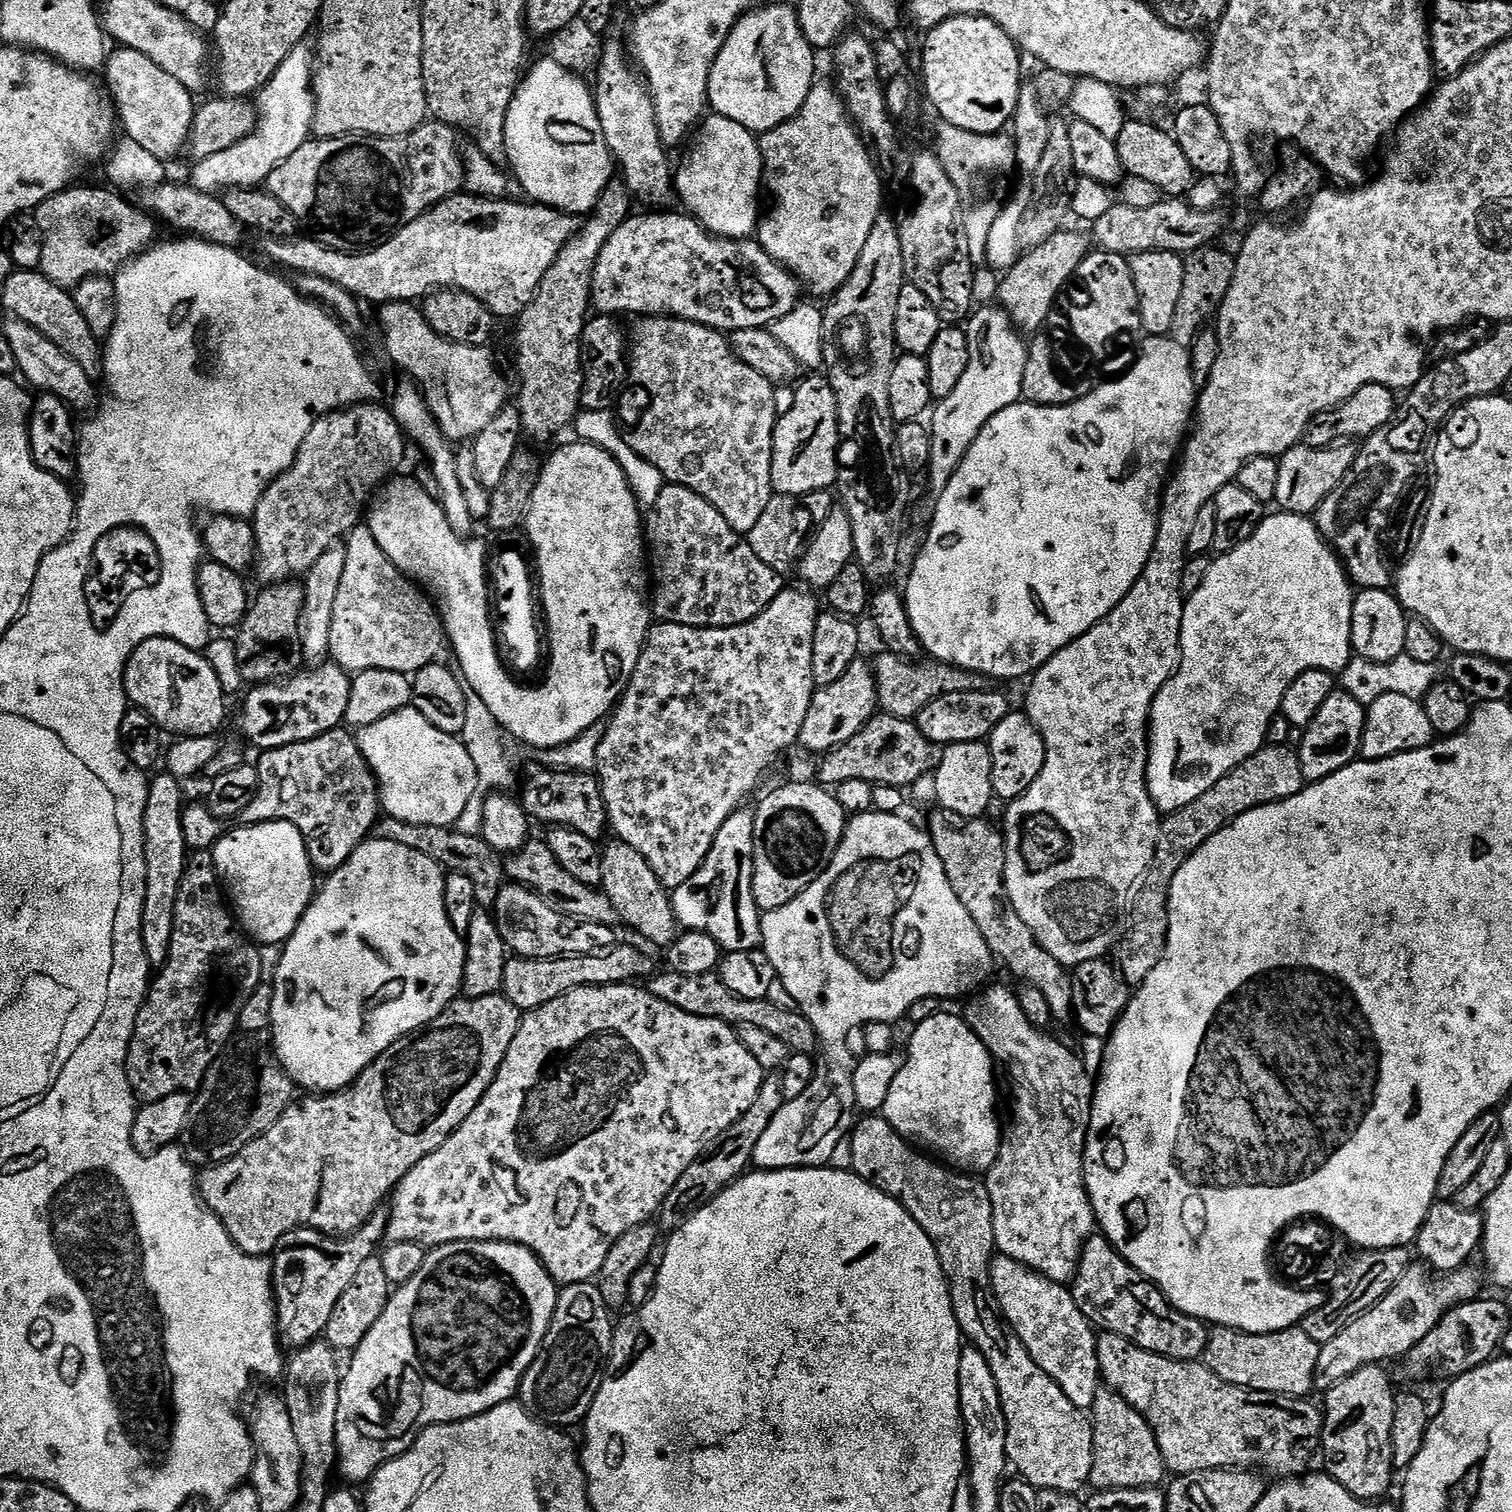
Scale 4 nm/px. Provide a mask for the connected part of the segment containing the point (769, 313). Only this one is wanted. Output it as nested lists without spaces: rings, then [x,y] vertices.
[[[652,210],[649,216],[629,215],[628,221],[610,234],[594,266],[591,307],[597,313],[674,316],[725,334],[747,328],[768,328],[783,321],[783,316],[793,315],[802,300],[802,285],[784,265],[770,258],[759,242],[752,238],[728,240],[725,236],[714,236],[700,225],[699,220],[668,211],[672,210]]]

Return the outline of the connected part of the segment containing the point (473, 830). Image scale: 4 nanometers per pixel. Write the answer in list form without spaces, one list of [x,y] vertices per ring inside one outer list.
[[[465,687],[464,697],[466,698],[466,725],[463,727],[460,739],[466,746],[470,758],[474,759],[477,786],[473,797],[470,798],[468,809],[463,812],[462,819],[458,821],[456,830],[460,833],[479,835],[482,814],[491,792],[493,790],[510,790],[508,788],[512,787],[516,780],[516,758],[509,754],[506,746],[507,735],[497,719],[487,709],[482,698],[478,697],[478,694],[474,693],[470,687]]]

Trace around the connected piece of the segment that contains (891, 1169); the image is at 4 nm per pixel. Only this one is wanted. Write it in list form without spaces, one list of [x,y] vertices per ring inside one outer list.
[[[868,1114],[863,1119],[864,1121],[861,1124],[859,1121],[850,1132],[853,1150],[851,1171],[898,1201],[908,1211],[910,1218],[914,1218],[914,1222],[918,1222],[918,1226],[922,1226],[922,1230],[926,1230],[926,1234],[934,1242],[944,1277],[948,1280],[954,1318],[958,1322],[963,1339],[971,1347],[978,1349],[986,1358],[986,1362],[990,1362],[994,1382],[998,1382],[1002,1414],[1006,1414],[1006,1454],[1009,1465],[1013,1469],[1017,1468],[1020,1471],[1017,1473],[1037,1490],[1045,1488],[1079,1493],[1080,1487],[1088,1484],[1092,1469],[1092,1421],[1086,1415],[1085,1409],[1074,1406],[1074,1402],[1070,1402],[1070,1398],[1062,1394],[1058,1382],[1054,1382],[1054,1378],[1050,1378],[1050,1374],[1046,1374],[1046,1370],[1042,1370],[1038,1362],[1030,1358],[1027,1350],[1017,1347],[1016,1360],[1012,1360],[1012,1348],[1004,1344],[1005,1329],[1002,1327],[1002,1317],[997,1309],[996,1299],[992,1297],[990,1282],[990,1266],[997,1246],[994,1238],[994,1210],[990,1206],[987,1183],[975,1175],[949,1170],[943,1163],[929,1158],[923,1151],[903,1140],[888,1125],[883,1115]]]

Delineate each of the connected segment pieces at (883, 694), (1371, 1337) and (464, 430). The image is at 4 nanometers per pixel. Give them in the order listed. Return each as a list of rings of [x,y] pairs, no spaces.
[[[887,650],[881,651],[881,653],[881,656],[874,660],[874,675],[876,678],[876,702],[879,711],[885,716],[915,721],[916,715],[926,706],[930,706],[930,702],[934,702],[934,698],[938,698],[942,694],[985,691],[985,677],[979,676],[977,672],[967,672],[964,668],[956,668],[952,664],[942,664],[939,660],[931,658],[925,659],[925,664],[916,664],[920,662],[913,662],[911,659],[895,656],[894,653]]]
[[[1413,1263],[1374,1307],[1356,1320],[1351,1320],[1337,1336],[1330,1338],[1330,1342],[1320,1346],[1313,1389],[1326,1394],[1338,1382],[1350,1378],[1350,1374],[1368,1364],[1383,1365],[1384,1360],[1399,1361],[1410,1350],[1414,1350],[1414,1346],[1418,1346],[1418,1342],[1422,1342],[1430,1330],[1434,1330],[1436,1323],[1450,1309],[1477,1299],[1480,1295],[1480,1276],[1472,1266],[1435,1276],[1423,1263]]]
[[[397,302],[385,304],[379,309],[380,324],[384,327],[384,344],[388,347],[388,356],[404,372],[409,372],[411,379],[422,389],[424,400],[429,410],[434,414],[442,434],[447,440],[459,442],[471,441],[486,425],[496,417],[509,403],[508,384],[492,357],[491,347],[481,346],[475,348],[469,344],[459,344],[439,336],[426,322],[423,311],[415,303]]]

